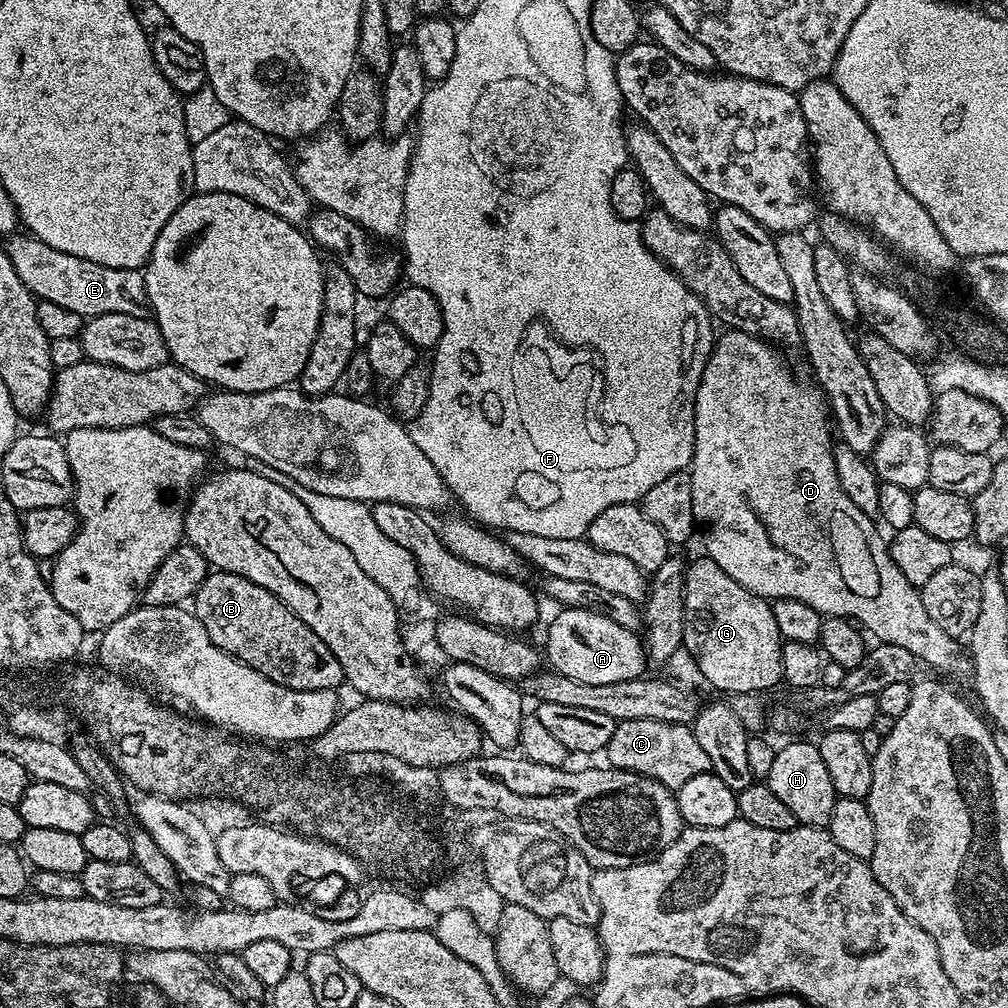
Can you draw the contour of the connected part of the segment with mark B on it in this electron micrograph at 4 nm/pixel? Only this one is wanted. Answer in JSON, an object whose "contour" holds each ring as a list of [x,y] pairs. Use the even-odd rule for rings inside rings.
{"contour":[[[219,570],[209,571],[208,577],[202,582],[202,586],[196,591],[194,597],[195,616],[206,626],[206,634],[210,634],[210,642],[218,646],[223,652],[228,652],[235,660],[241,660],[243,664],[249,664],[258,674],[270,678],[283,688],[298,690],[299,692],[313,692],[314,690],[336,690],[339,684],[345,683],[344,667],[334,658],[330,646],[302,622],[286,607],[278,597],[270,594],[262,586],[250,582],[250,578],[242,578],[238,574],[221,572]]]}

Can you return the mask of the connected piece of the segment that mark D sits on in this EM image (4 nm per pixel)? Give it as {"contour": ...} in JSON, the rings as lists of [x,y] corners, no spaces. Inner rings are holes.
{"contour":[[[724,330],[724,333],[715,337],[712,345],[712,353],[706,362],[706,370],[702,370],[702,382],[698,382],[698,394],[694,398],[694,442],[696,443],[692,450],[692,462],[690,471],[692,474],[692,489],[694,490],[694,514],[696,515],[696,522],[699,531],[704,531],[704,548],[703,551],[714,562],[718,562],[718,566],[722,570],[726,570],[726,574],[730,574],[730,578],[734,578],[734,582],[738,582],[738,586],[746,586],[746,590],[750,590],[756,596],[762,596],[765,600],[771,602],[773,600],[781,600],[782,598],[798,598],[798,602],[806,602],[806,606],[814,606],[814,610],[818,610],[820,615],[825,616],[846,616],[851,618],[857,625],[862,626],[865,633],[871,634],[873,632],[877,637],[875,638],[881,644],[893,644],[894,646],[905,647],[910,650],[910,654],[916,657],[921,665],[929,664],[936,672],[945,672],[948,676],[960,676],[971,673],[972,662],[969,653],[966,651],[959,639],[950,634],[946,634],[946,630],[942,630],[942,626],[936,625],[930,618],[930,614],[926,614],[926,606],[922,606],[922,598],[920,597],[920,589],[915,588],[910,582],[906,582],[906,576],[902,574],[902,570],[898,570],[898,566],[894,566],[892,561],[892,553],[886,540],[880,537],[880,532],[876,529],[877,521],[873,517],[862,514],[862,510],[858,510],[858,506],[854,506],[854,502],[850,502],[850,498],[846,498],[846,490],[842,490],[842,482],[838,478],[838,470],[834,470],[834,454],[832,453],[834,447],[834,424],[830,419],[830,409],[827,400],[824,399],[824,393],[820,391],[815,383],[803,384],[802,381],[796,380],[794,373],[788,369],[788,364],[776,352],[777,349],[773,347],[769,341],[761,340],[759,336],[751,336],[746,332],[738,332],[735,330]]]}

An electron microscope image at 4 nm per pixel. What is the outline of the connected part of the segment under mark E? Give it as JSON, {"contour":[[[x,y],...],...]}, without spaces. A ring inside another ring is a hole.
{"contour":[[[15,232],[5,239],[2,250],[10,258],[18,278],[37,299],[55,302],[79,316],[91,318],[102,314],[130,314],[149,317],[144,273],[137,268],[102,266],[65,251],[54,250],[26,232]]]}

